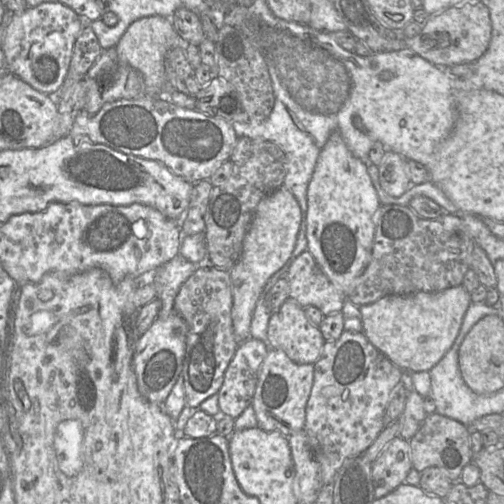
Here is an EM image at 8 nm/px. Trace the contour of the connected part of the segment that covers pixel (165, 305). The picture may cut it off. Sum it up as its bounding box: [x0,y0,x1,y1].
[139,255,198,319]

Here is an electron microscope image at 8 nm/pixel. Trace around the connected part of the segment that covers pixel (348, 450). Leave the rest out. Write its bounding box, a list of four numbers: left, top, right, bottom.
[304,330,401,485]

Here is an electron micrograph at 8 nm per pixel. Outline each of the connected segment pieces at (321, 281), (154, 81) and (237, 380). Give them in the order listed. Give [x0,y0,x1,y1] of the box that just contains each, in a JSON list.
[[286,250,345,317],[115,16,181,96],[217,337,269,420]]

